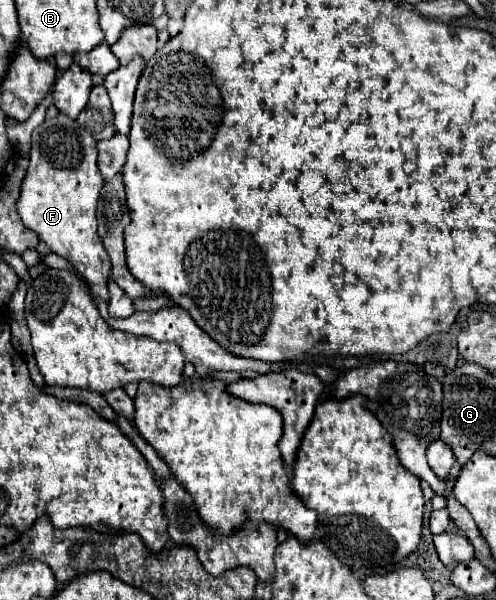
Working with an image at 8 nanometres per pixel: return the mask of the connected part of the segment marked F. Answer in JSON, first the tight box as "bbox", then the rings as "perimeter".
{"bbox":[18,114,112,302],"perimeter":[[[58,114],[58,118],[40,124],[32,134],[30,166],[22,182],[18,214],[26,228],[34,230],[54,254],[66,258],[84,276],[92,294],[108,302],[106,284],[112,264],[96,232],[96,204],[104,184],[96,156],[96,140],[76,120]]]}

